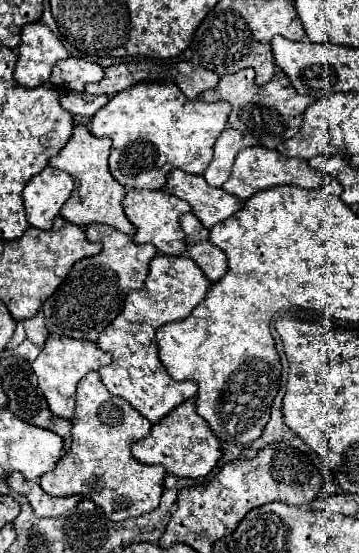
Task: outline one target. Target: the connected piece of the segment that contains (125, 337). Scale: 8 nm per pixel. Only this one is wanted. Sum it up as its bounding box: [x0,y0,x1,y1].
[98,254,210,424]

